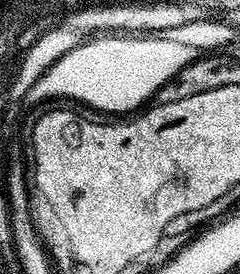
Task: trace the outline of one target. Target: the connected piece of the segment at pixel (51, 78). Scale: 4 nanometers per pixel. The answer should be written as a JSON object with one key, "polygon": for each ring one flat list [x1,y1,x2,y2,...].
{"polygon":[[107,34,102,38,92,38,65,54,33,83,26,103,36,106,51,97,67,96,112,114,127,112,138,104,146,105,177,70,185,70,201,55,200,49,169,42,162,34]]}

